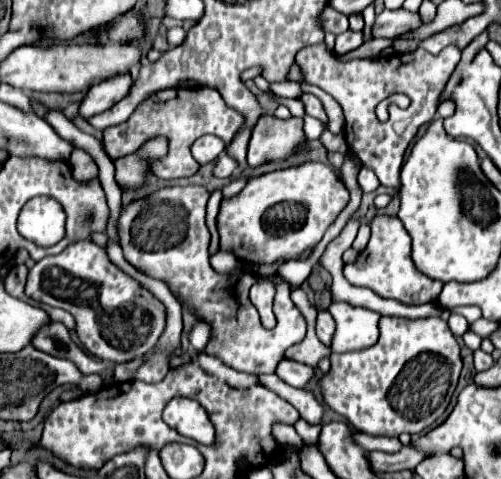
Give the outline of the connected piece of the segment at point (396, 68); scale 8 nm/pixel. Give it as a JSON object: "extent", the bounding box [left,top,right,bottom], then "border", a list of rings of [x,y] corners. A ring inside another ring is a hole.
{"extent":[295,42,461,188],"border":[[[321,42],[303,48],[297,54],[295,62],[301,66],[303,78],[309,84],[319,86],[341,104],[345,112],[345,140],[351,152],[359,156],[363,166],[375,170],[383,186],[399,188],[403,154],[409,142],[415,138],[417,130],[425,122],[429,122],[429,116],[433,116],[433,104],[439,102],[443,84],[455,70],[459,58],[461,50],[457,46],[447,46],[437,56],[425,52],[423,48],[417,48],[409,54],[393,54],[377,60],[353,58],[343,62],[335,52],[329,52],[325,42]],[[395,92],[407,94],[411,98],[411,106],[407,110],[401,110],[401,116],[395,116],[395,120],[391,116],[387,122],[379,122],[379,118],[375,116],[375,106]]]}

